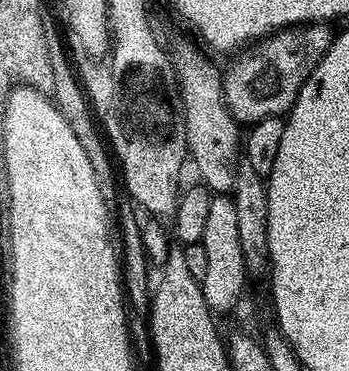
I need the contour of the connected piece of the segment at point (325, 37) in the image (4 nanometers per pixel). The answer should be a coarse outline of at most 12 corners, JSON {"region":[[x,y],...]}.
{"region":[[325,23],[271,32],[222,72],[249,126],[285,117],[330,48]]}

